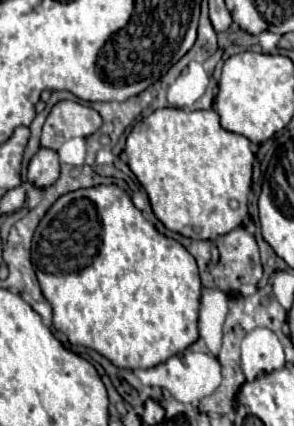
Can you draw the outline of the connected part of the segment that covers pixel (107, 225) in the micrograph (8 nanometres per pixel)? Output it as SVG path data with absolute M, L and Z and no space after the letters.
M110 184L110 186L94 186L94 188L82 188L82 190L74 190L68 192L64 196L60 196L52 208L46 212L46 216L40 220L34 240L32 240L32 264L36 268L36 276L42 288L44 298L50 302L52 310L54 310L54 328L62 334L66 334L70 344L76 346L86 346L96 350L98 354L102 354L104 358L108 358L114 366L120 368L128 368L128 370L138 370L138 368L152 368L164 360L168 360L170 356L186 350L192 342L196 342L198 338L198 306L200 306L200 294L202 294L202 284L200 284L200 276L198 276L198 266L196 260L192 258L192 254L188 254L188 250L184 250L184 246L180 246L176 240L166 238L164 234L160 234L144 216L142 212L132 204L132 200L128 198L128 194L124 190L120 190L118 186Z

